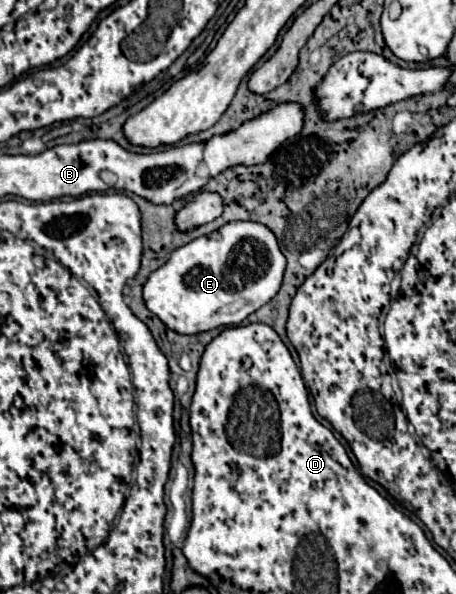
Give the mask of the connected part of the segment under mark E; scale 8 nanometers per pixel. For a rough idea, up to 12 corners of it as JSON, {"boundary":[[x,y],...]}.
{"boundary":[[265,225],[175,249],[143,301],[181,335],[233,327],[277,295]]}

